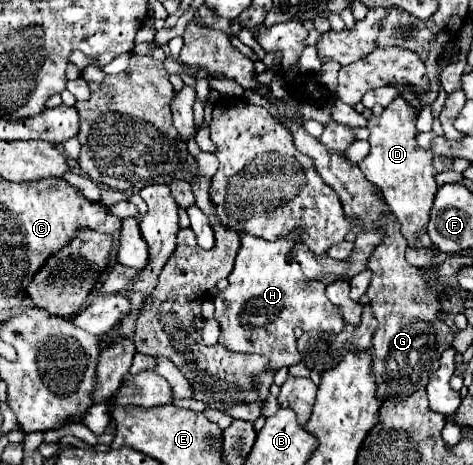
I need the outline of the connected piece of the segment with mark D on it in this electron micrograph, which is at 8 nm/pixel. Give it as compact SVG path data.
M403 98L393 100L381 116L373 116L367 122L369 130L369 154L359 162L361 172L369 182L373 182L385 196L389 208L401 222L401 234L407 238L413 248L433 248L433 242L427 234L427 222L431 206L437 194L435 170L433 170L433 152L419 148L415 140L415 118L417 112Z

